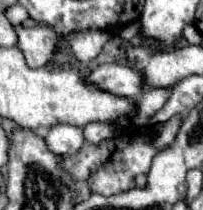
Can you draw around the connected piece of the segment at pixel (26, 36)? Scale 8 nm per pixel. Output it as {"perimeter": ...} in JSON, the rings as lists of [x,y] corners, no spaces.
{"perimeter":[[[33,25],[33,27],[17,27],[19,43],[17,47],[23,51],[29,67],[43,67],[55,57],[57,35],[53,35],[51,27]]]}

